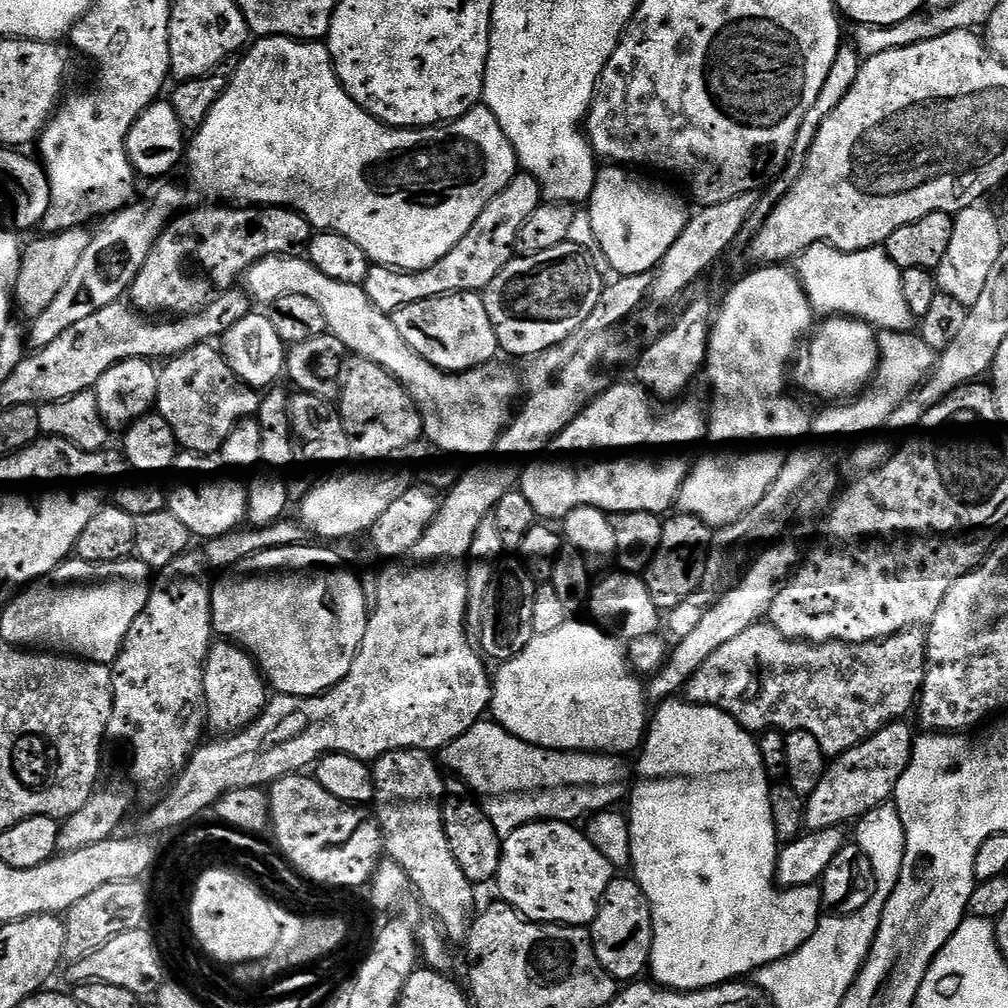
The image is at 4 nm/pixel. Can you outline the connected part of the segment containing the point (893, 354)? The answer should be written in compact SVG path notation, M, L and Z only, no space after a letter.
M884 330L879 333L878 339L880 361L876 364L876 375L855 398L824 406L820 413L817 411L812 421L813 437L817 436L820 440L844 440L847 436L864 438L875 428L883 429L896 407L928 379L934 367L934 350L919 334Z

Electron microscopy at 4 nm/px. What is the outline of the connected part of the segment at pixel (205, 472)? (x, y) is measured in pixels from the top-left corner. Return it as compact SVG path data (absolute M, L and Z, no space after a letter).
M181 451L170 469L172 484L168 488L167 511L173 512L192 532L193 537L211 538L237 531L248 514L248 493L245 485L231 480L215 455Z

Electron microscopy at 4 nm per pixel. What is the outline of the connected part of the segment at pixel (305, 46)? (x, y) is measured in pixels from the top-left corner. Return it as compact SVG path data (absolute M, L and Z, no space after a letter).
M266 36L257 39L255 43L239 57L232 81L226 86L222 98L214 102L214 110L206 114L206 122L202 122L202 126L195 129L193 136L196 137L193 140L191 137L186 148L188 176L202 195L212 199L209 201L235 201L240 206L283 206L293 209L301 212L313 229L337 232L350 238L350 242L362 246L372 264L385 264L387 268L395 268L402 272L420 272L424 268L434 266L438 258L450 254L450 250L454 250L454 246L462 242L466 230L470 230L470 226L478 222L478 214L482 214L485 206L516 177L518 171L516 147L502 130L498 118L494 118L494 114L487 106L474 107L454 121L430 128L390 128L369 114L365 108L358 106L354 98L350 98L347 90L340 85L336 68L332 64L332 55L323 43L293 40L290 36Z

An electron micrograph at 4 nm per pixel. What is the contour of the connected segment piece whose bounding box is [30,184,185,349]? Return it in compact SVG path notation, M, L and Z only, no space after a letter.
M168 184L157 190L156 197L149 204L136 203L132 202L121 208L111 218L105 219L101 223L105 224L100 229L95 229L90 246L86 246L86 254L82 254L70 282L66 282L58 298L50 302L46 314L38 314L38 318L31 321L30 344L33 349L50 346L50 342L54 342L58 334L70 330L74 322L82 322L82 318L102 310L102 306L117 303L123 297L120 295L123 292L125 295L131 289L138 270L142 270L156 240L173 217L185 207L184 192Z

